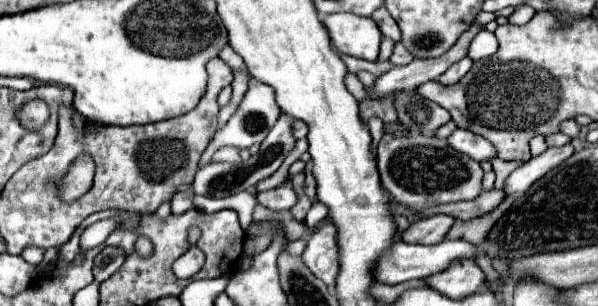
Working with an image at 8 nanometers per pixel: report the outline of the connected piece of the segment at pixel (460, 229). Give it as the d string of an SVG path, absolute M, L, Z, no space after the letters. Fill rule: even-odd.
M508 197L498 209L494 209L486 217L478 217L472 221L456 221L456 225L452 225L452 229L450 229L450 239L466 239L472 245L482 245L486 241L486 235L490 233L492 225L496 225L496 221L504 215L504 211L510 207L512 201L514 199Z

